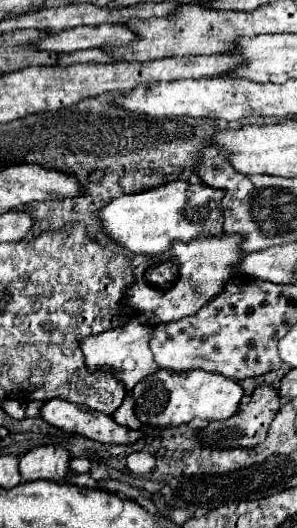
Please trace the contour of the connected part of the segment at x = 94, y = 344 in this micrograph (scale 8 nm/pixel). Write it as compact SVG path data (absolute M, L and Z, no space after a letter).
M139 315L123 327L109 329L109 331L95 335L95 337L87 337L85 341L81 341L81 349L85 353L87 367L91 371L95 371L103 365L109 365L111 371L123 381L123 385L127 389L131 389L137 381L141 381L141 377L161 369L161 367L155 365L155 359L153 359L153 353L151 353L151 347L149 347L149 341L153 337L153 329L155 329L155 325L149 325L149 321L145 321L145 317Z

